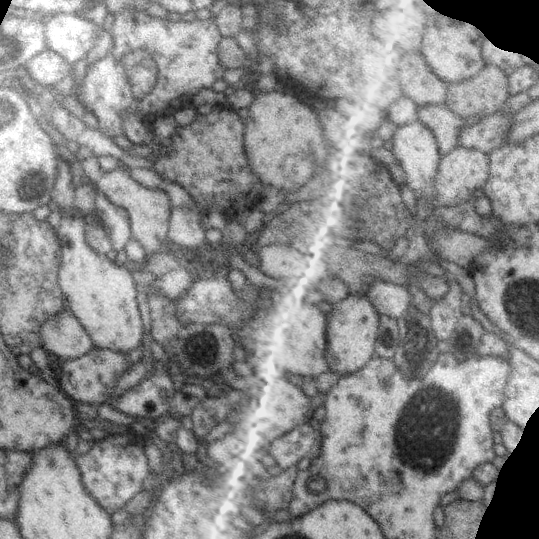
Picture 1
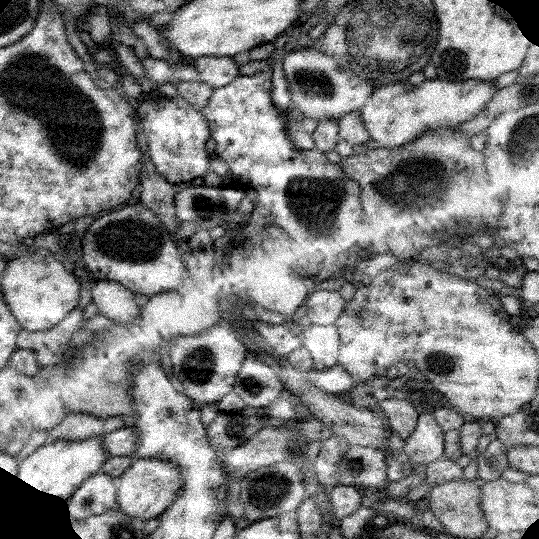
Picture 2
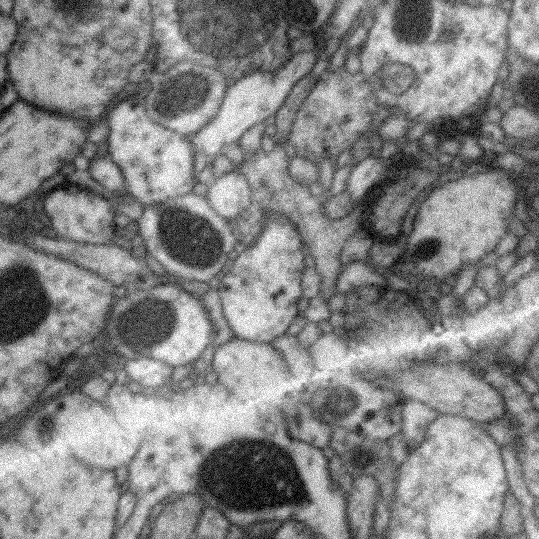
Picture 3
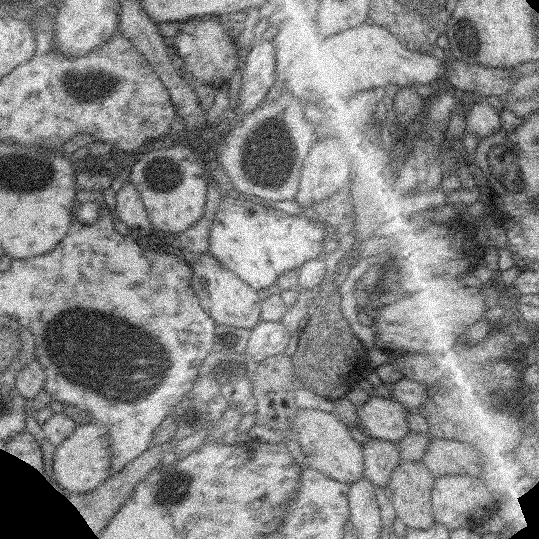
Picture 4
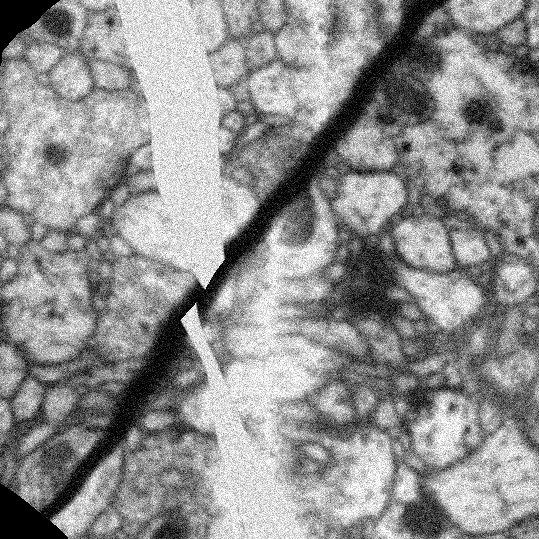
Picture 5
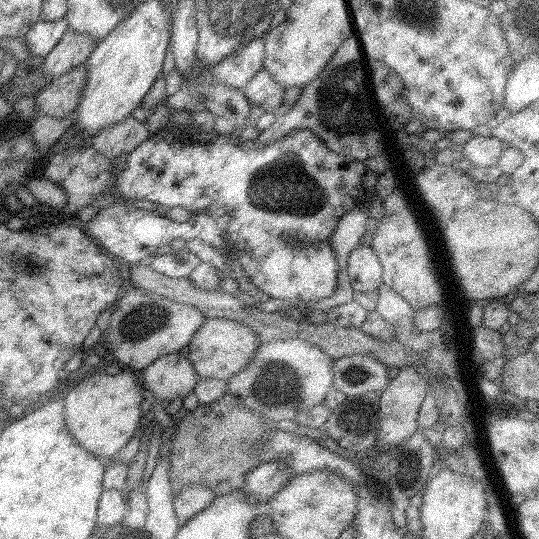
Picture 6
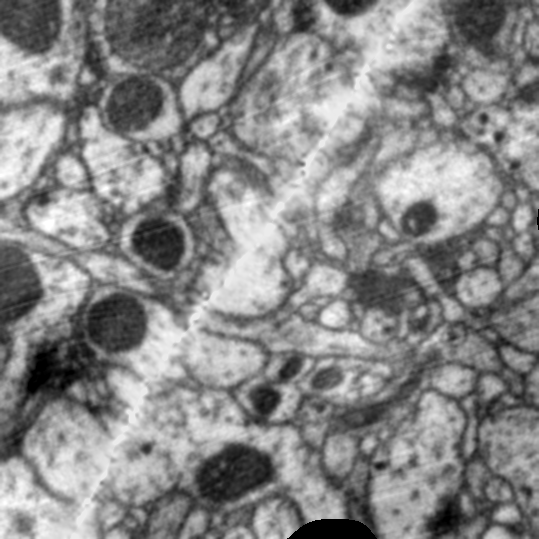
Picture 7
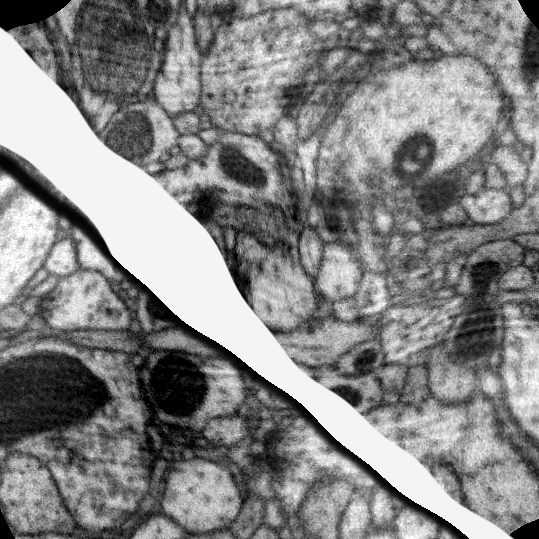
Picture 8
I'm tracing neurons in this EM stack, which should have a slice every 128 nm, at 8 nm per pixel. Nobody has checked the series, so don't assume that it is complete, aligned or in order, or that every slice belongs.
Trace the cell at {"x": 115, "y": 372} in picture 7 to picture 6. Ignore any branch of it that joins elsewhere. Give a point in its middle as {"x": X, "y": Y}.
{"x": 169, "y": 377}

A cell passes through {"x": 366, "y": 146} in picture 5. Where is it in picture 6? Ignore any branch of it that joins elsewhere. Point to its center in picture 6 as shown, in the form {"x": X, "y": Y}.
{"x": 218, "y": 349}

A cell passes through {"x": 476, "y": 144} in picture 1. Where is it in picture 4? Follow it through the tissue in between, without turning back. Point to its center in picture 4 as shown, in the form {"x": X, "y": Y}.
{"x": 381, "y": 458}

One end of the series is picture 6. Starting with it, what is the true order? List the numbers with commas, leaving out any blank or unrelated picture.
6, 2, 8, 7, 3, 4, 1, 5

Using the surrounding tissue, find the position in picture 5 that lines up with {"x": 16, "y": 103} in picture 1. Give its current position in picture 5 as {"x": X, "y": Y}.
{"x": 43, "y": 453}

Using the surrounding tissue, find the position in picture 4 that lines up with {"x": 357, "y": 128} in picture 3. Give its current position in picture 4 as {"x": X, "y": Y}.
{"x": 454, "y": 188}

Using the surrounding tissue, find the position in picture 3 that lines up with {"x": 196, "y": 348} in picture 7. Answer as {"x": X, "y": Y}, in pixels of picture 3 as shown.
{"x": 221, "y": 352}

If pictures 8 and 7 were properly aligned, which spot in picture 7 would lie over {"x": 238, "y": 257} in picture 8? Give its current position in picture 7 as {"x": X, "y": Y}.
{"x": 196, "y": 264}

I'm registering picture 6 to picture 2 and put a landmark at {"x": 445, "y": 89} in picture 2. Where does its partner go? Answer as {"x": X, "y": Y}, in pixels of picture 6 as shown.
{"x": 319, "y": 8}

